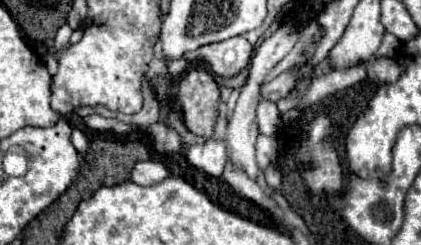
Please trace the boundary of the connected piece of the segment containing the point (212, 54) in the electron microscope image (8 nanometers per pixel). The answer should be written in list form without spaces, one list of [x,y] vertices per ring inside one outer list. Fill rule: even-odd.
[[[233,36],[223,42],[205,44],[193,52],[185,52],[183,58],[189,62],[205,62],[207,68],[217,76],[235,76],[251,60],[253,46],[243,36]]]

